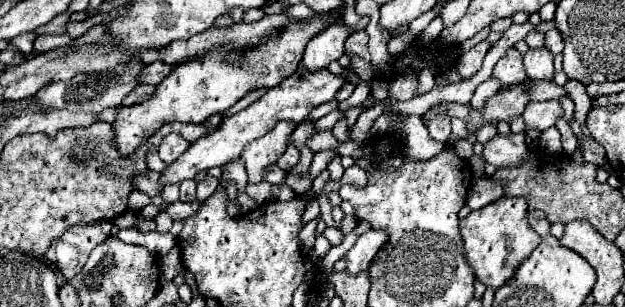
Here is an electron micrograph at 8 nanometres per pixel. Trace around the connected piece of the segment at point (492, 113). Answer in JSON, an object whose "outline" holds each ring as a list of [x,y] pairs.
{"outline":[[[521,85],[499,89],[499,93],[493,99],[489,99],[489,103],[485,105],[483,115],[479,111],[475,111],[475,109],[471,111],[467,127],[469,127],[469,131],[475,133],[485,123],[497,123],[501,119],[511,121],[511,117],[523,113],[527,101],[529,101],[529,97],[523,93]]]}

